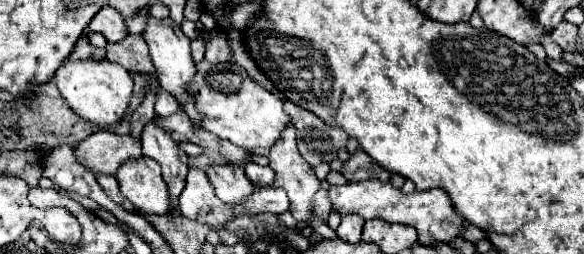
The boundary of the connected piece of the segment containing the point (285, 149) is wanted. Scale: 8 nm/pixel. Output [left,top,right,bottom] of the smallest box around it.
[268,126,336,238]

